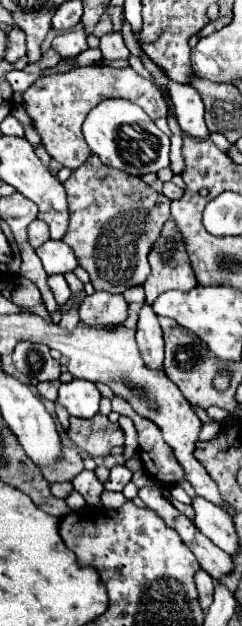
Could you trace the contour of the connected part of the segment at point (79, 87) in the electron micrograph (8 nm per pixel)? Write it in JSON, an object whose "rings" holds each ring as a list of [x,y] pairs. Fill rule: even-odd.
{"rings":[[[89,65],[89,67],[77,67],[63,75],[49,75],[37,79],[27,91],[25,91],[25,109],[29,117],[33,119],[41,141],[45,143],[49,155],[59,161],[63,167],[75,169],[85,163],[85,159],[91,155],[81,125],[87,117],[87,113],[103,99],[121,97],[129,99],[131,103],[139,105],[153,121],[167,115],[167,105],[161,97],[161,91],[145,77],[141,77],[131,67],[117,69],[111,65]]]}

